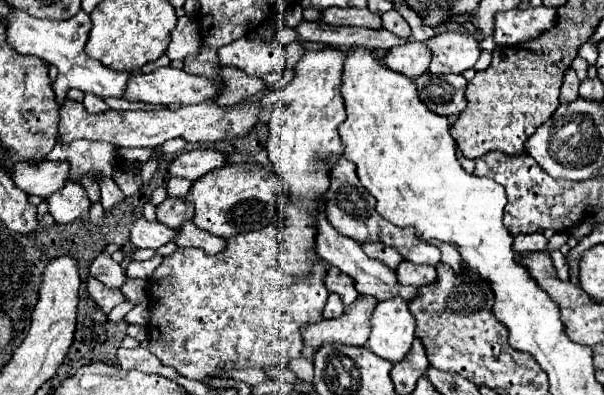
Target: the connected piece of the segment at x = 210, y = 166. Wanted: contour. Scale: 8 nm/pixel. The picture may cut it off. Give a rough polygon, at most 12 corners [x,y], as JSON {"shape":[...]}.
{"shape":[[215,150],[179,154],[171,176],[197,180],[227,164],[227,156]]}

